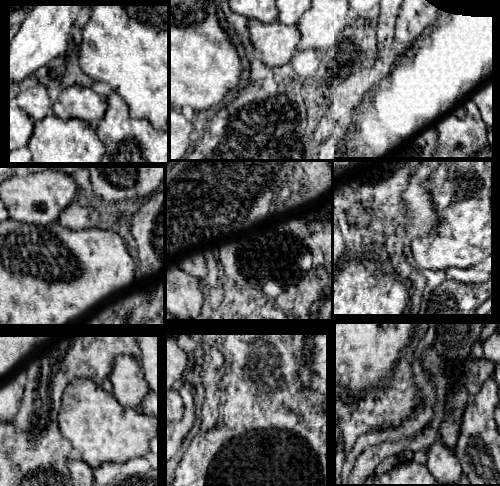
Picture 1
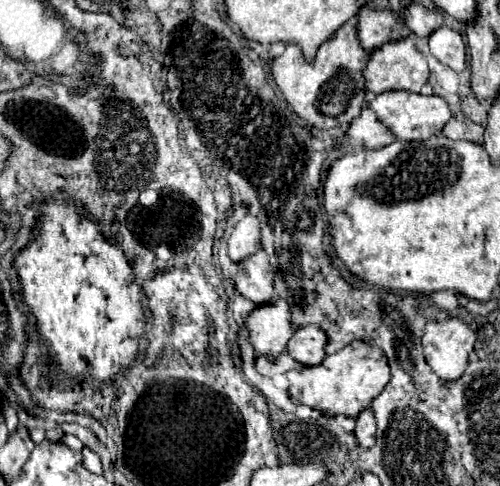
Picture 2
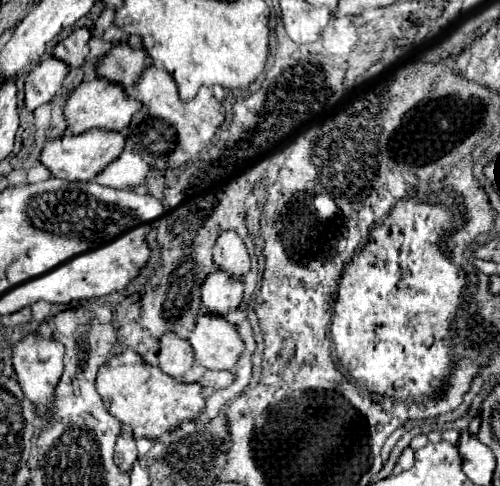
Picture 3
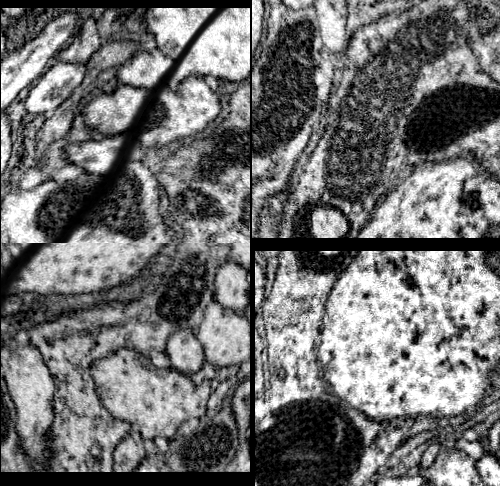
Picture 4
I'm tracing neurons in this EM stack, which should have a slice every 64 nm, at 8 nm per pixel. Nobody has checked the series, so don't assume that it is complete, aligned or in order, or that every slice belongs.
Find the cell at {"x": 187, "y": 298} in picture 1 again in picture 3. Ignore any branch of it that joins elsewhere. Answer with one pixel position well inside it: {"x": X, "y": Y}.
{"x": 223, "y": 292}

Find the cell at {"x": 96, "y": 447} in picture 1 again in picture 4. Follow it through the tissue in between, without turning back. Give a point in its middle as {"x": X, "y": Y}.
{"x": 152, "y": 400}

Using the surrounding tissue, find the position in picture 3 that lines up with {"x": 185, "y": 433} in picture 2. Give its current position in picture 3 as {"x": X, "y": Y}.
{"x": 312, "y": 440}

